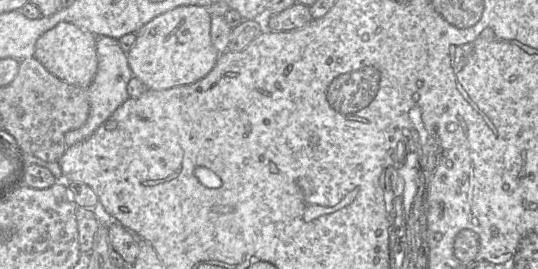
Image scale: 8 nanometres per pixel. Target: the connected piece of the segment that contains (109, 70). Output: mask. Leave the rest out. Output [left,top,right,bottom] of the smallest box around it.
[65,36,133,147]

